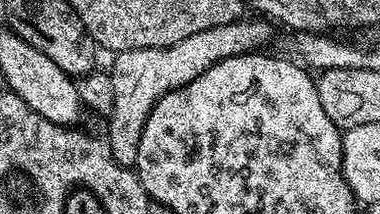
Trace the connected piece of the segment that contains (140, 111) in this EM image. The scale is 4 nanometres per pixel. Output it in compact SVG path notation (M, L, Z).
M245 18L230 22L230 26L214 26L214 30L198 30L193 37L186 38L174 46L165 48L143 48L117 52L111 57L110 79L114 86L114 106L107 121L106 139L112 156L119 164L135 165L138 158L138 142L146 126L146 118L158 100L168 92L178 90L194 78L198 78L210 66L231 56L243 56L244 53L263 49L264 43L272 36L273 25L267 19Z

